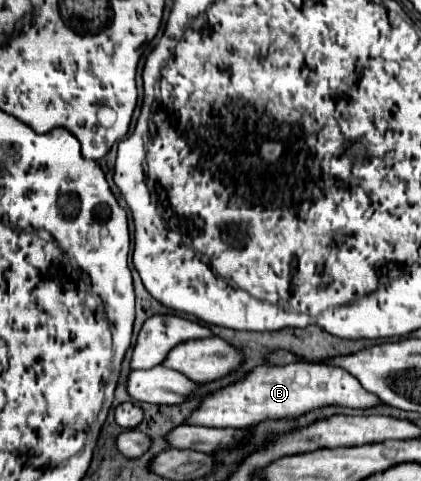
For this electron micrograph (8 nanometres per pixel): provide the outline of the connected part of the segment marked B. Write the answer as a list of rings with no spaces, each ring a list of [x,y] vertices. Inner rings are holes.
[[[295,362],[287,366],[259,366],[249,372],[243,380],[223,390],[209,394],[201,408],[193,412],[187,424],[201,424],[213,428],[245,428],[265,420],[299,418],[311,410],[325,406],[343,406],[353,410],[367,410],[379,406],[381,400],[367,392],[359,380],[355,380],[347,370],[331,364],[311,364]]]

